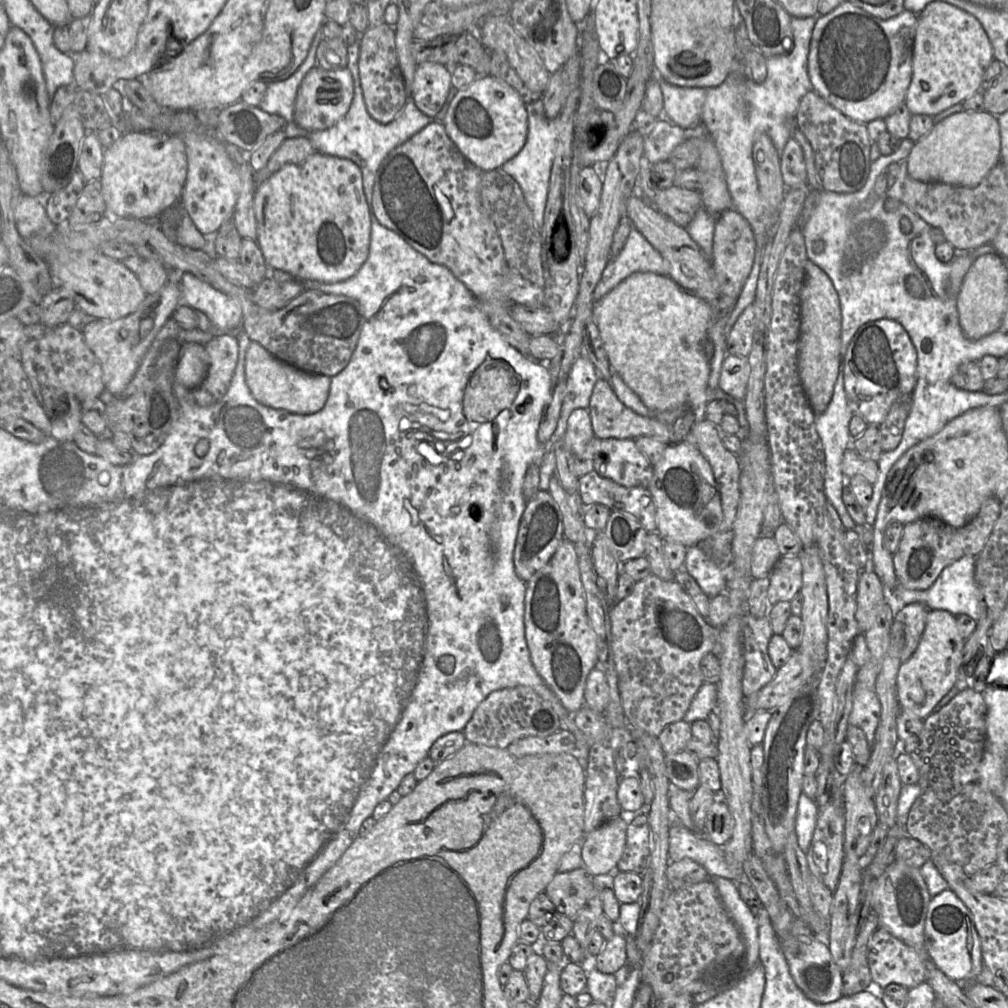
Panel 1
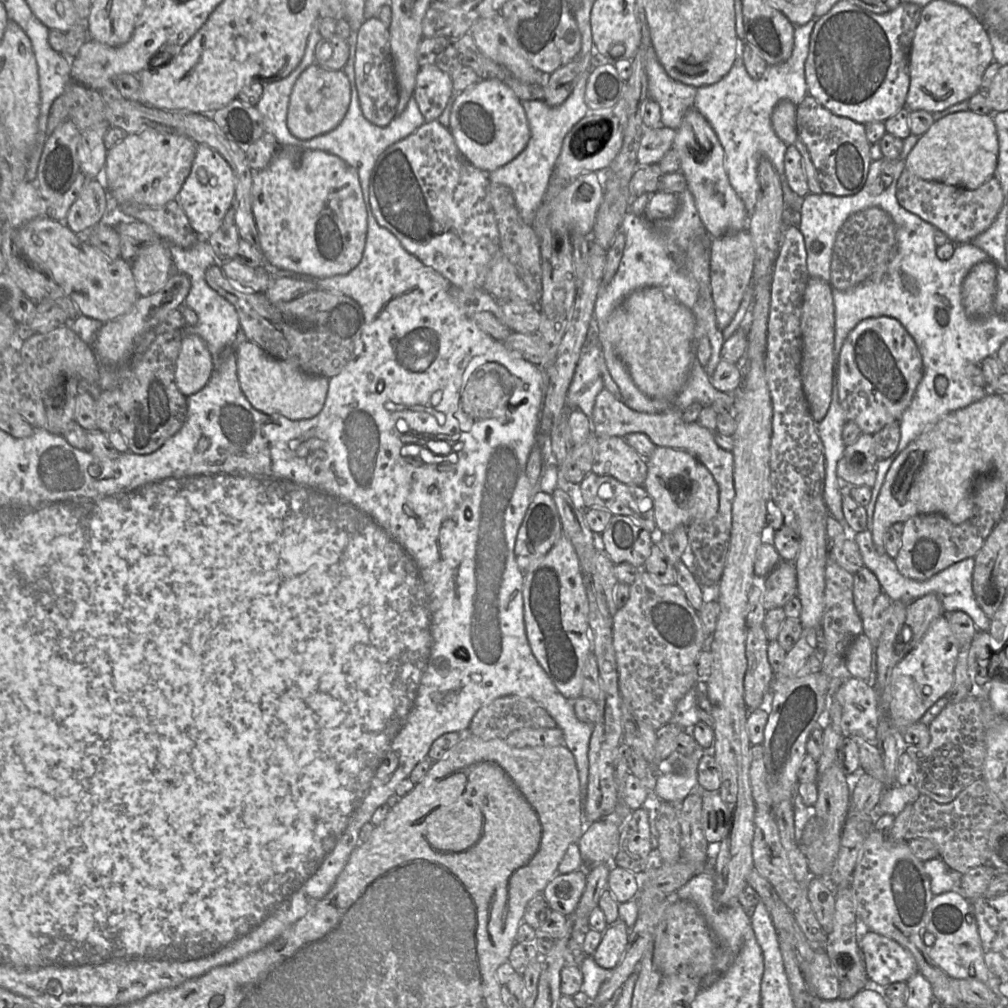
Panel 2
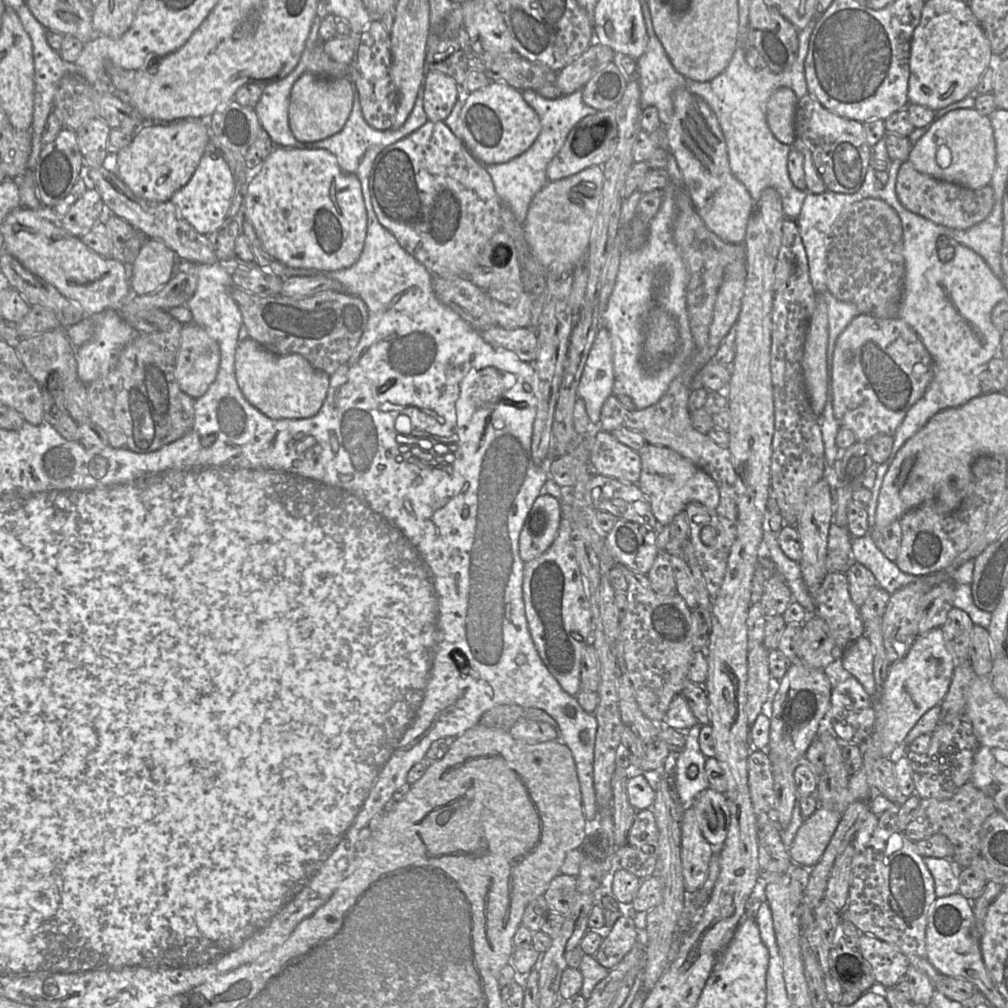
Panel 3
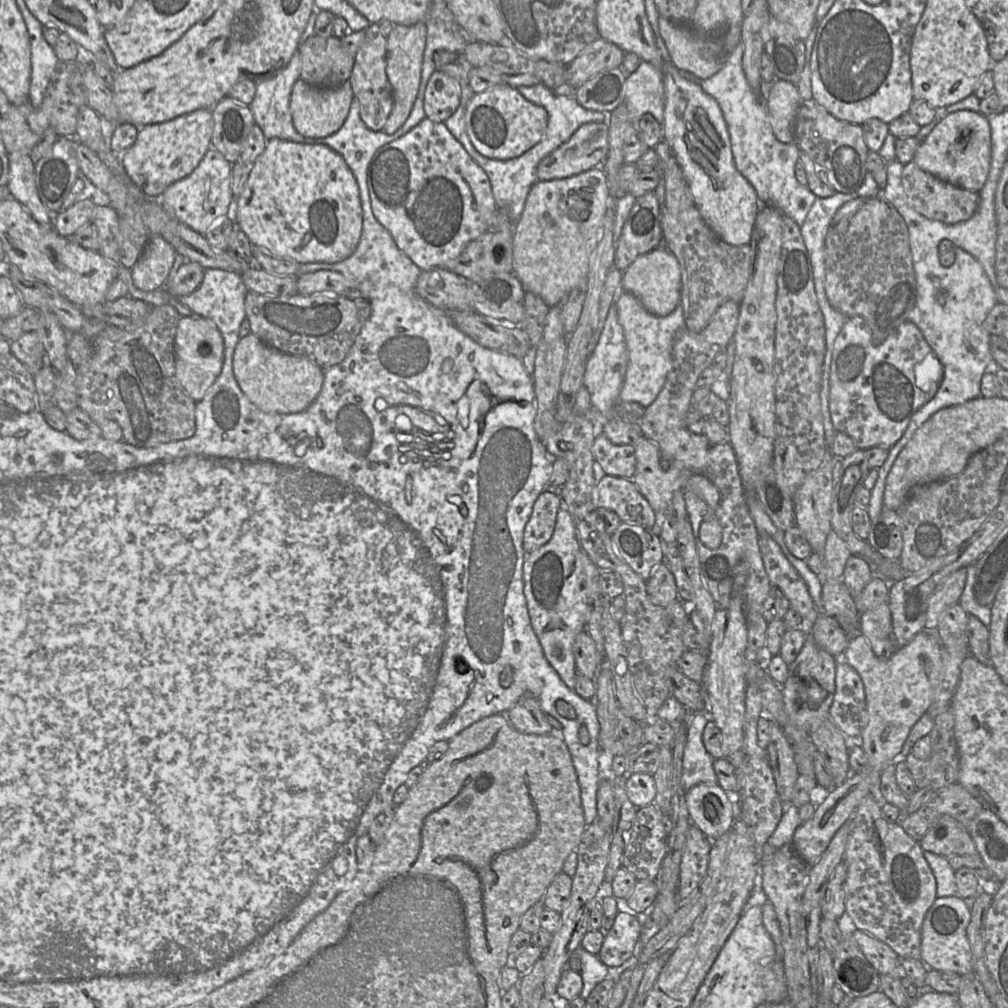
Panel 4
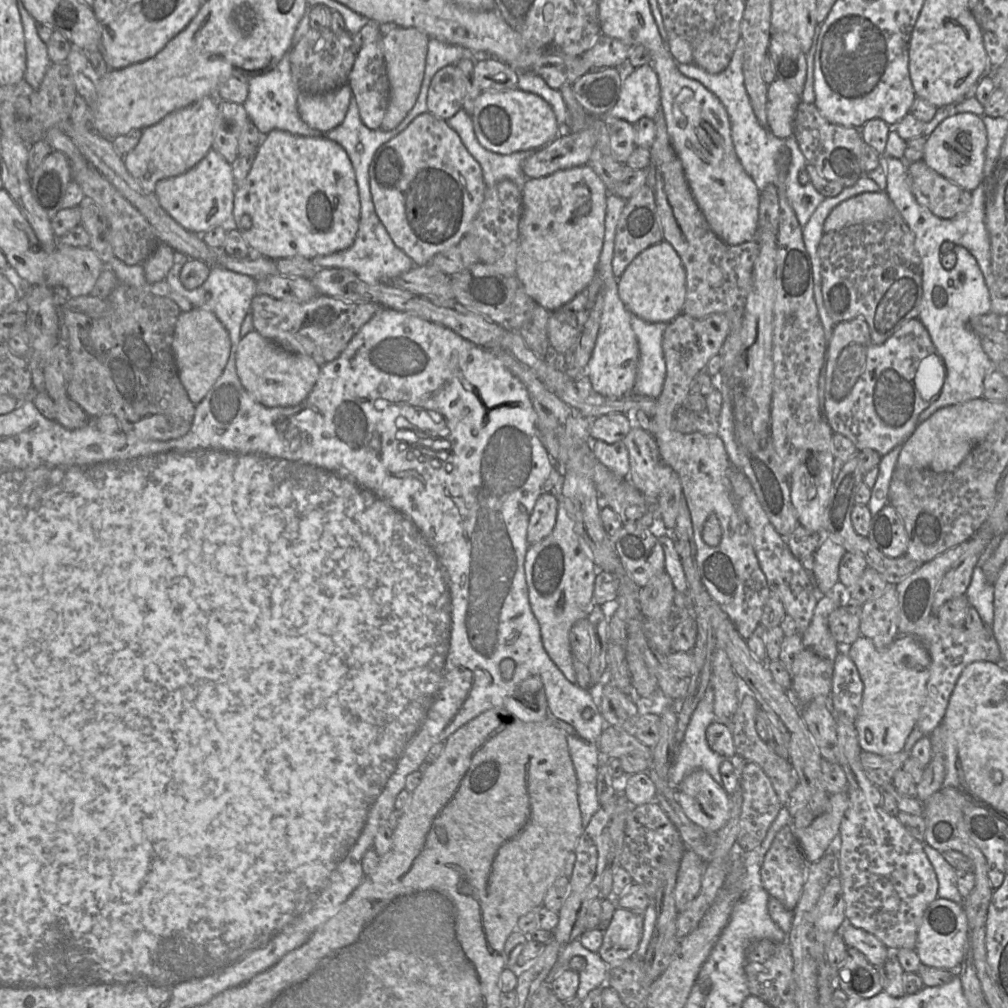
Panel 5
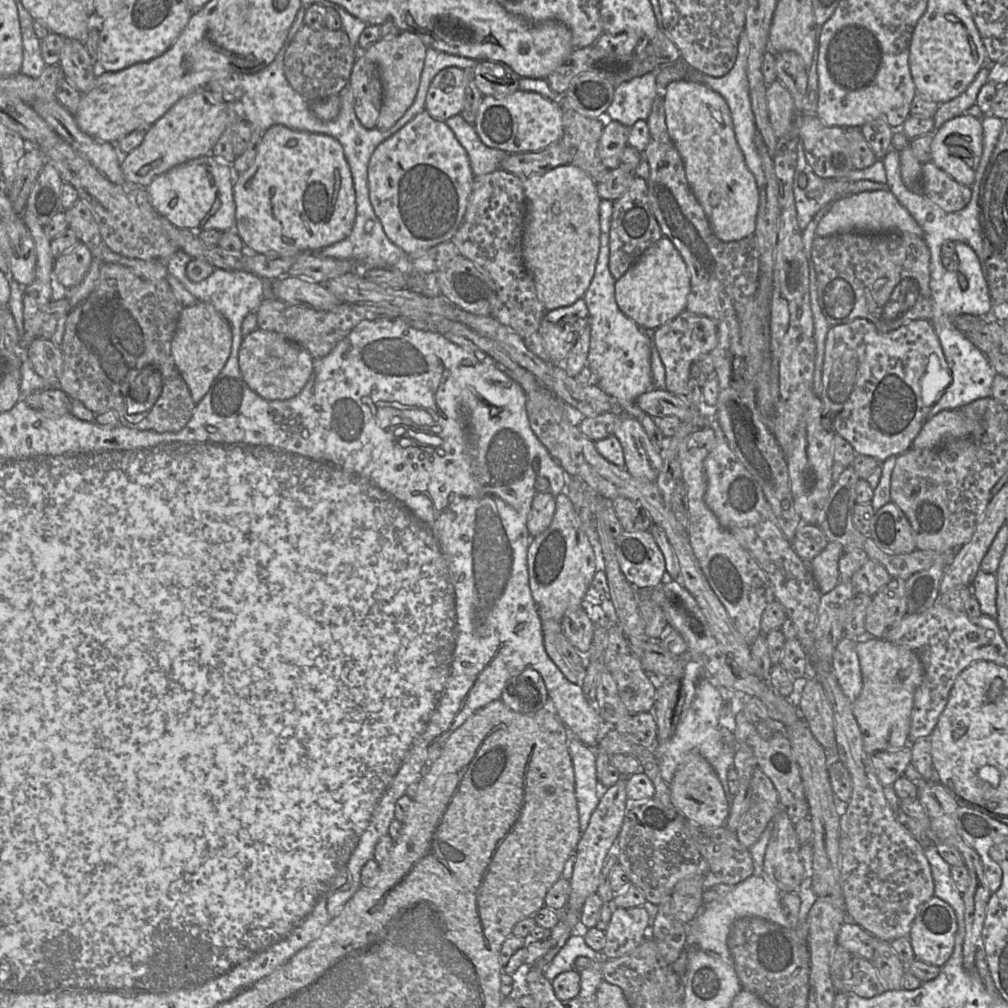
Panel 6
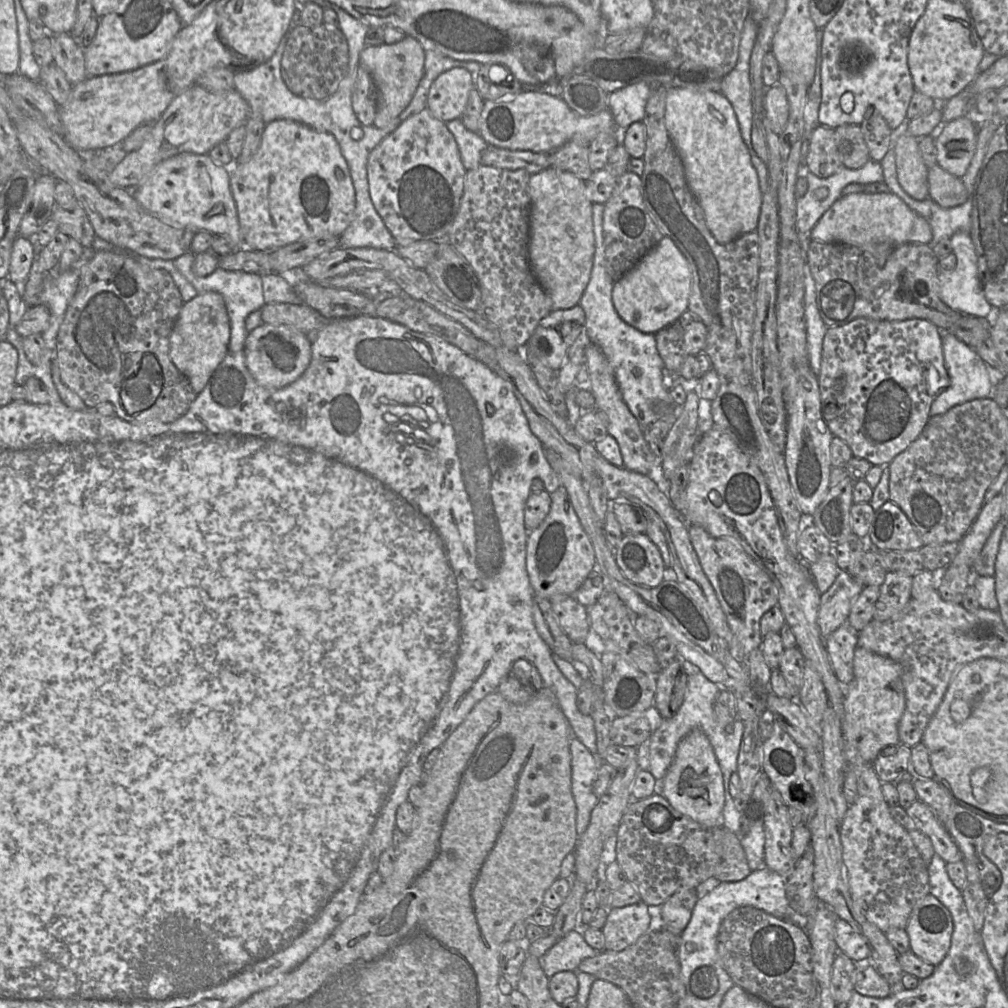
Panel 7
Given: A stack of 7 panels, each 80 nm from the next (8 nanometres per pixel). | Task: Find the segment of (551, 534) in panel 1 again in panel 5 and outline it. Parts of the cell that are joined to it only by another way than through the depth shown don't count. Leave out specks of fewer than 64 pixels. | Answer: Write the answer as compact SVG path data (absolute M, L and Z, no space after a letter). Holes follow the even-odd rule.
M548 492L542 493L536 500L527 528L529 546L540 542L552 532L559 500L560 498Z

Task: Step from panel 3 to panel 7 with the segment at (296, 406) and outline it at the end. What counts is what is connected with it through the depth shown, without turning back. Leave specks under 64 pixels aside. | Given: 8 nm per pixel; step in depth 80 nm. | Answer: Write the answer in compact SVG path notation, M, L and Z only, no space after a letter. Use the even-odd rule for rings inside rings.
M263 323L248 332L244 356L246 367L258 384L281 389L296 381L307 370L312 358L312 347L308 337L291 326Z

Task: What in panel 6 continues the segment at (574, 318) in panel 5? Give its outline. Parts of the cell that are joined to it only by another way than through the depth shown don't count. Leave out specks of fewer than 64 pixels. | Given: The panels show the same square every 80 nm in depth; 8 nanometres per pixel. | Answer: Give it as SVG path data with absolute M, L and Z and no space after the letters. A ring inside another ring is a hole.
M575 316L563 317L559 322L553 323L542 319L538 332L540 333L544 347L549 355L549 362L555 366L561 366L573 348L573 338L568 326L562 322Z

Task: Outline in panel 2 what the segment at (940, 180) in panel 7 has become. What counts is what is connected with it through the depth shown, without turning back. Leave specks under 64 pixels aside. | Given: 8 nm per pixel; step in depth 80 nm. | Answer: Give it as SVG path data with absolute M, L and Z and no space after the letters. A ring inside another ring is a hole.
M904 169L897 183L896 196L907 211L943 231L954 244L971 242L986 231L996 219L1004 202L1004 195L996 177L975 190L918 178Z

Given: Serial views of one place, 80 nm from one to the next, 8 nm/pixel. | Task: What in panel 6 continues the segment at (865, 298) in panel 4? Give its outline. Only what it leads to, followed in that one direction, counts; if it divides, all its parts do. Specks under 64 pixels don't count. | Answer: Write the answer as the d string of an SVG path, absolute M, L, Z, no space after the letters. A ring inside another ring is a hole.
M846 231L816 236L812 242L811 256L817 275L818 303L830 326L863 318L872 322L879 332L889 333L912 320L931 321L930 251L923 238L904 231L880 234Z

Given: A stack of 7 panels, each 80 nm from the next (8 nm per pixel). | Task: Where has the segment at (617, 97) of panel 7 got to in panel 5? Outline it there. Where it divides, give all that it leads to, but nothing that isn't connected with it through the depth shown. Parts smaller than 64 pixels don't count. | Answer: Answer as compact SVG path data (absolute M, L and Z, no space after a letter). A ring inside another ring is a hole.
M651 65L628 69L617 103L603 117L635 125L643 117L655 118L660 110L661 92L658 75Z

